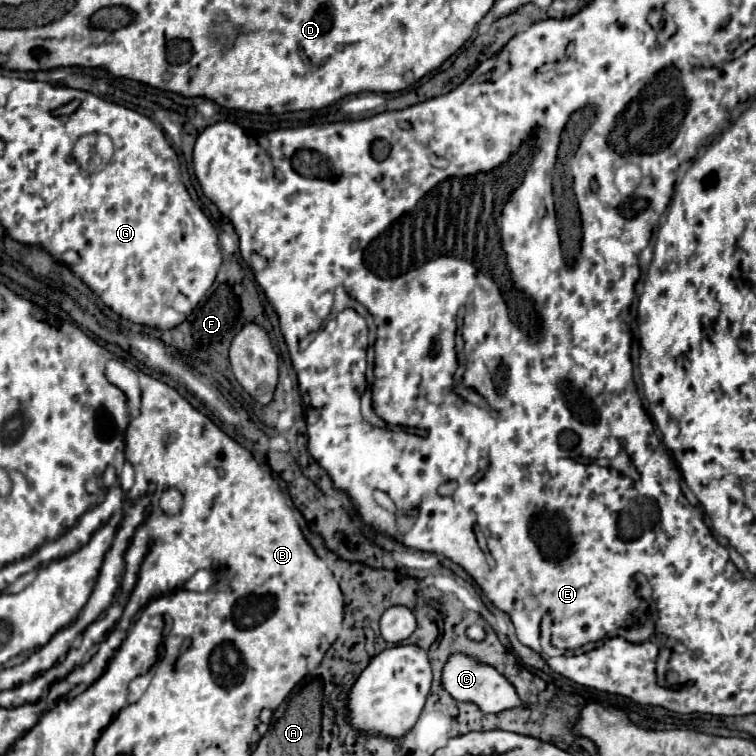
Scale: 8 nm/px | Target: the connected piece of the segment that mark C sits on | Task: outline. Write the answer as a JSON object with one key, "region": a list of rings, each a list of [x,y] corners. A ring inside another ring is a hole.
{"region":[[[451,654],[443,666],[443,688],[459,702],[473,702],[481,712],[503,712],[509,708],[521,706],[519,694],[515,686],[491,664],[483,664],[481,660],[469,654]]]}

